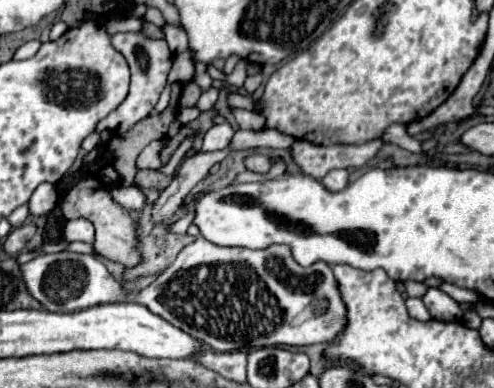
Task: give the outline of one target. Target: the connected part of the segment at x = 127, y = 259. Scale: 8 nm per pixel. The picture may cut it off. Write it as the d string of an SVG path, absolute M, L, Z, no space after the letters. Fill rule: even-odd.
M85 177L77 185L73 185L69 189L69 193L63 197L61 213L63 213L63 219L83 217L83 219L89 219L95 225L93 249L95 249L95 253L99 257L117 261L117 263L127 265L127 267L137 265L141 261L139 259L139 253L137 253L137 247L135 247L133 221L131 221L131 217L127 215L127 211L121 205L117 205L115 201L111 201L109 185L105 185L103 181L99 181L95 177Z

